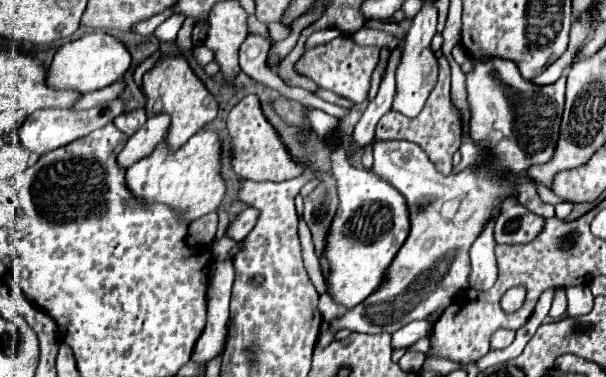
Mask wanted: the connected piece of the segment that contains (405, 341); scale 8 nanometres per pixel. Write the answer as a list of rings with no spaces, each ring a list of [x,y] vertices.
[[[410,322],[410,324],[406,324],[404,328],[400,328],[398,332],[392,334],[392,348],[394,350],[398,350],[398,348],[406,350],[414,342],[418,342],[420,338],[428,338],[430,332],[432,332],[432,328],[430,328],[428,322]]]

